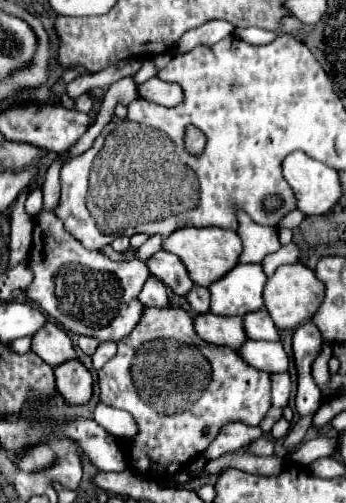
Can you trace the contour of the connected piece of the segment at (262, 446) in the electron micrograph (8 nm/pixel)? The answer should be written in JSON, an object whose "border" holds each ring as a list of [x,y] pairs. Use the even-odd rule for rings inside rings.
{"border":[[[259,438],[249,446],[249,452],[255,456],[271,456],[273,454],[273,442],[267,438]]]}

